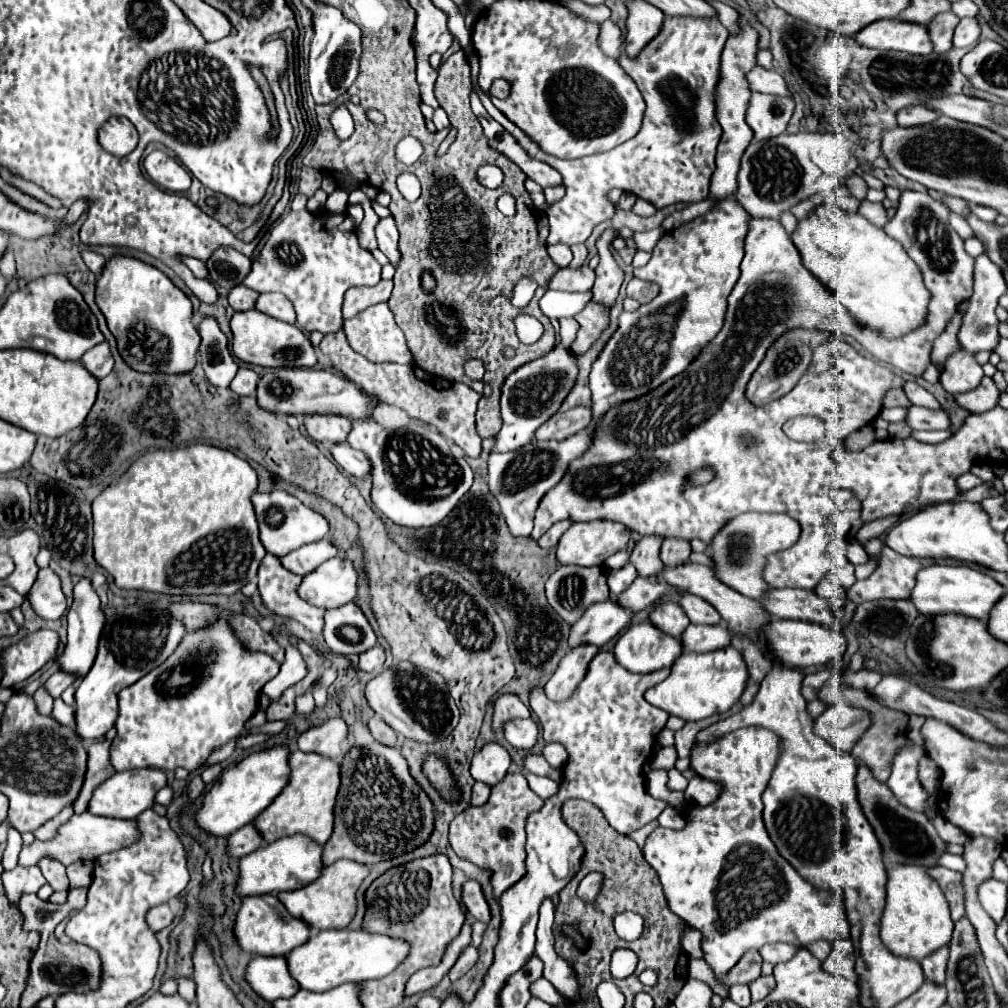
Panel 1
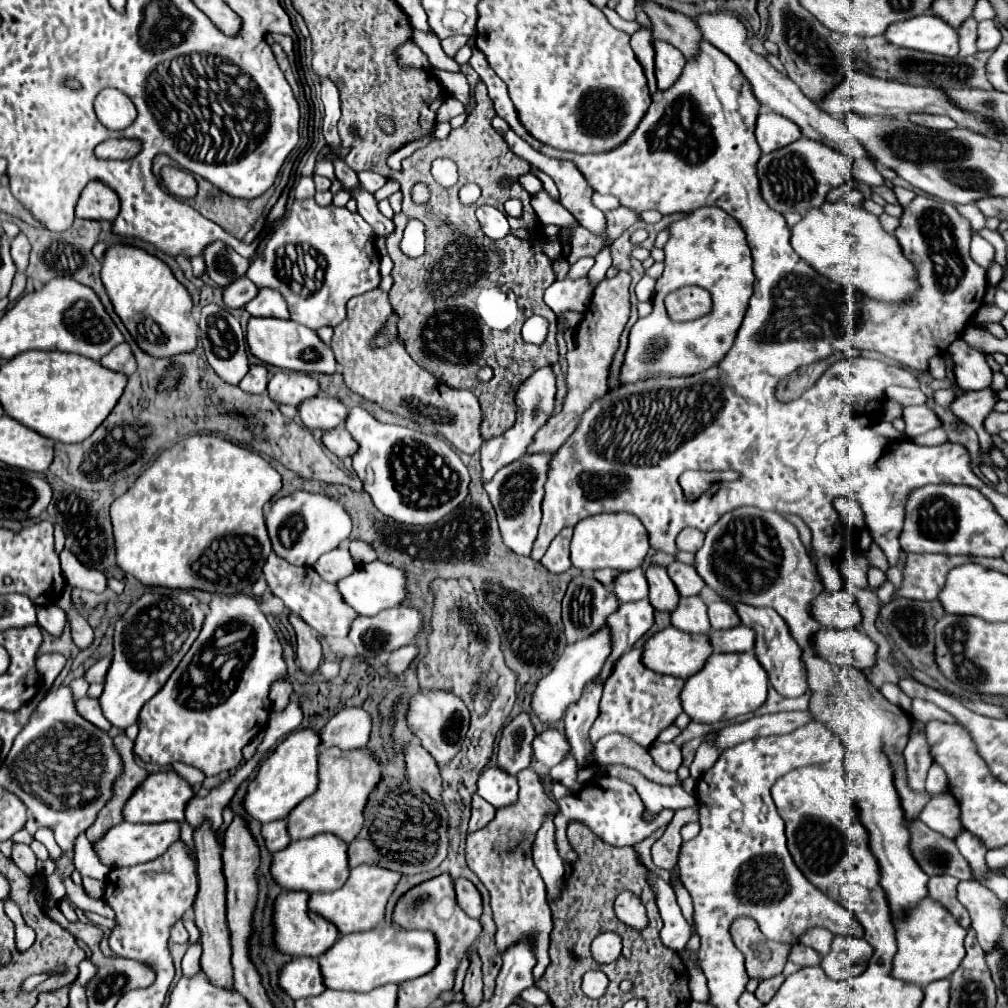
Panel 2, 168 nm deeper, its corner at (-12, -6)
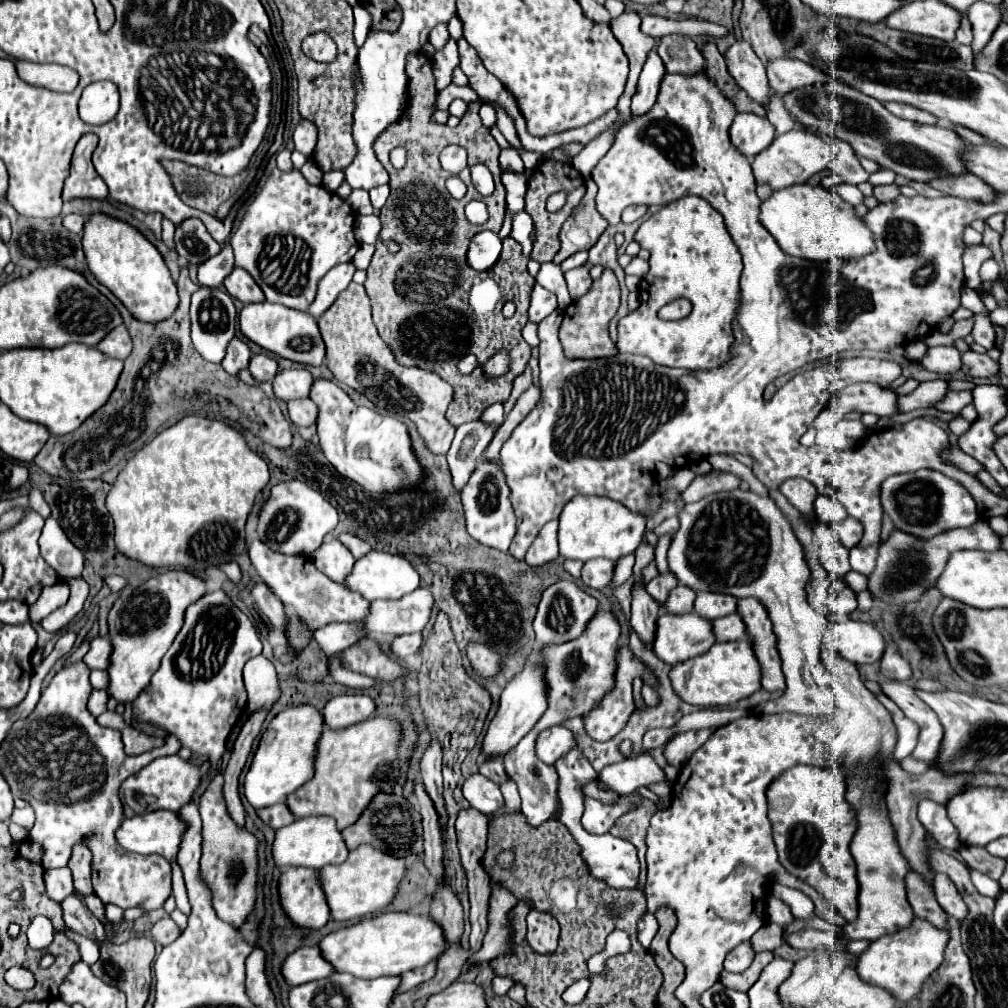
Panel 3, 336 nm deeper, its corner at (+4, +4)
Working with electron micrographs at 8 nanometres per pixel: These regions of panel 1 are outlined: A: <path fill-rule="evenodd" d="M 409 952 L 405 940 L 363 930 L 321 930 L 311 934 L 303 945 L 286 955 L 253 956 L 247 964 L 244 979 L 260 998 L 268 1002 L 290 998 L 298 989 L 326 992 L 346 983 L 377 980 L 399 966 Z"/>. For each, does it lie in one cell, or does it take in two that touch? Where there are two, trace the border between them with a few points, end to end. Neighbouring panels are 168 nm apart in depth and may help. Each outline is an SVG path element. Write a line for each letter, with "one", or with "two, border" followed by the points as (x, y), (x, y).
A: two, border (283, 956), (287, 971), (300, 988)

